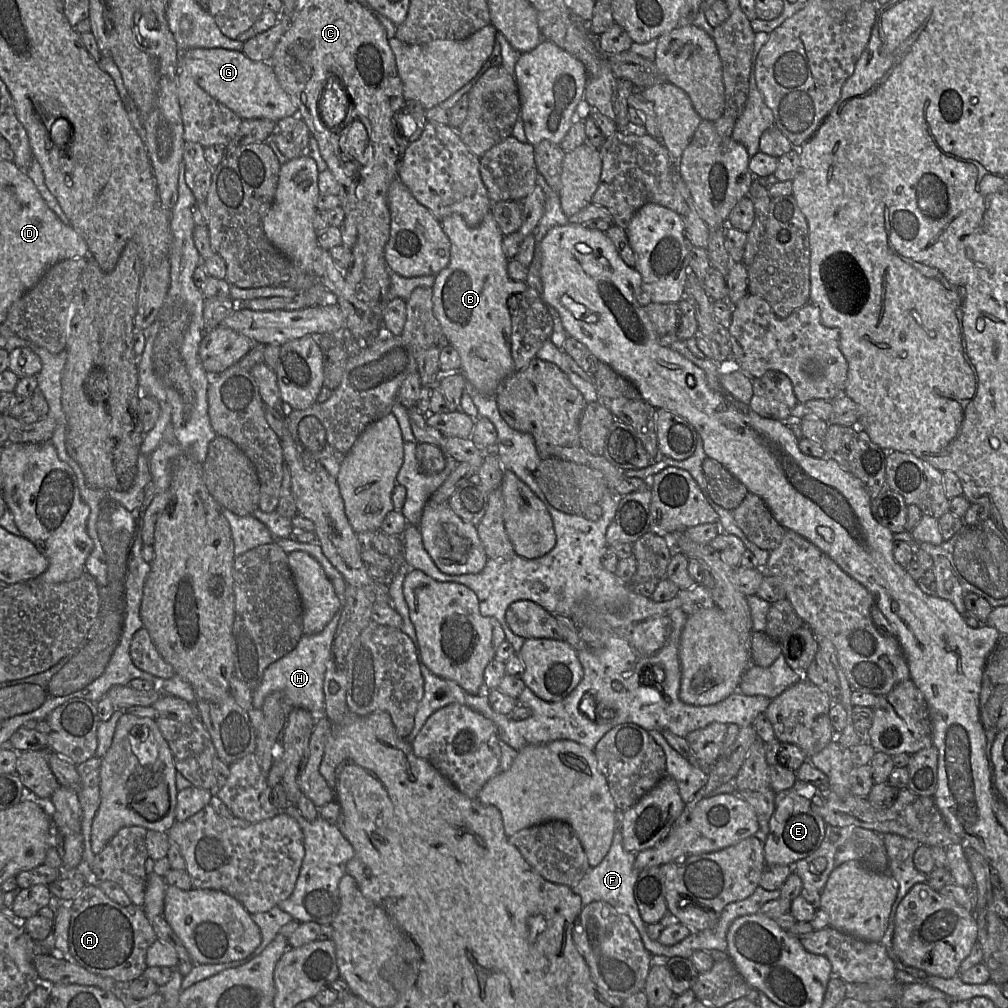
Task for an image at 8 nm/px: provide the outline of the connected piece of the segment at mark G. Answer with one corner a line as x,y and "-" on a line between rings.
193,48
181,52
196,83
211,97
234,111
242,119
280,119
297,116
297,108
280,86
272,66
254,61
242,51
224,48

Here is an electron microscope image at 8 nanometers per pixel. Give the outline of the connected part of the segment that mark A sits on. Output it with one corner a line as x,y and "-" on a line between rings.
88,882
79,894
70,902
70,926
68,946
71,961
87,971
110,977
121,985
140,977
148,967
146,954
157,940
157,935
148,921
142,906
130,904
122,906
111,900
98,886
97,882

